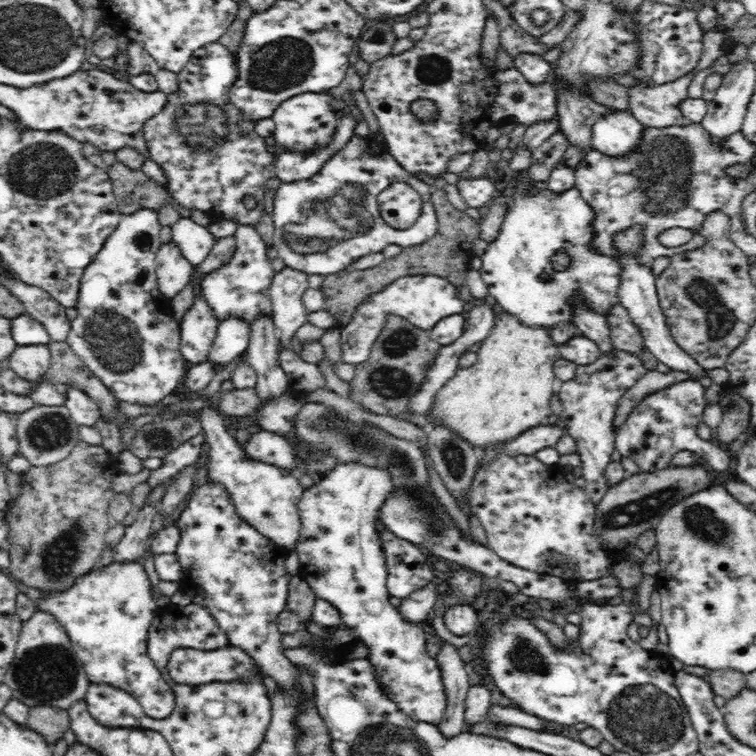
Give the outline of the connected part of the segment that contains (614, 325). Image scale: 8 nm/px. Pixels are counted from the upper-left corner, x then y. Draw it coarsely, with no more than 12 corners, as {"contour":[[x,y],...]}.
{"contour":[[620,303],[606,314],[613,349],[640,356],[645,343]]}

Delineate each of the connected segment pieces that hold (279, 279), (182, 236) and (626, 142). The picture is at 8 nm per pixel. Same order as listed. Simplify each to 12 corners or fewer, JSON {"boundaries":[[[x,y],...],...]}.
{"boundaries":[[[284,267],[269,300],[282,347],[292,350],[309,310],[302,302],[308,275]],[[189,218],[171,226],[171,242],[194,266],[216,238]],[[613,110],[592,128],[594,150],[622,158],[641,144],[645,127]]]}

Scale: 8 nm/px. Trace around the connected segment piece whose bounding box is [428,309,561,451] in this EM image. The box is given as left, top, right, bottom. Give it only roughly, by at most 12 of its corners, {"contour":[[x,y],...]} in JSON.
{"contour":[[499,309],[428,414],[478,451],[551,415],[548,328]]}

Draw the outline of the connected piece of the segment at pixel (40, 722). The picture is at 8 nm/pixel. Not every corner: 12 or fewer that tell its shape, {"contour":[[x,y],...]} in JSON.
{"contour":[[30,707],[24,726],[52,746],[71,725],[67,709]]}

